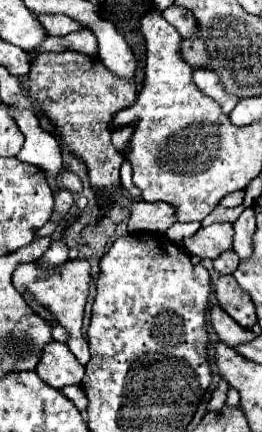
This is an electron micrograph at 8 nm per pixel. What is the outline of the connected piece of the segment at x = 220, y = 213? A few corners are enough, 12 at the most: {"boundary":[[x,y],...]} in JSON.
{"boundary":[[242,205],[228,209],[218,207],[202,221],[202,227],[212,223],[234,223]]}

